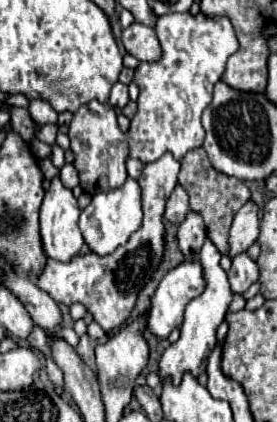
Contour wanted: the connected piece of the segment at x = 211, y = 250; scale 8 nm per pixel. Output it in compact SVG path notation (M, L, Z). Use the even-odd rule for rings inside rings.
M208 240L204 242L204 246L200 250L200 264L202 264L204 276L206 276L206 290L200 298L194 298L186 306L184 324L180 328L180 338L166 348L166 352L162 354L162 360L160 360L160 376L162 378L172 378L174 384L180 384L180 378L182 378L184 372L192 372L194 376L200 376L200 374L206 372L208 356L210 356L212 348L216 346L216 328L224 320L224 314L226 314L226 310L232 302L228 276L220 268L220 252Z

